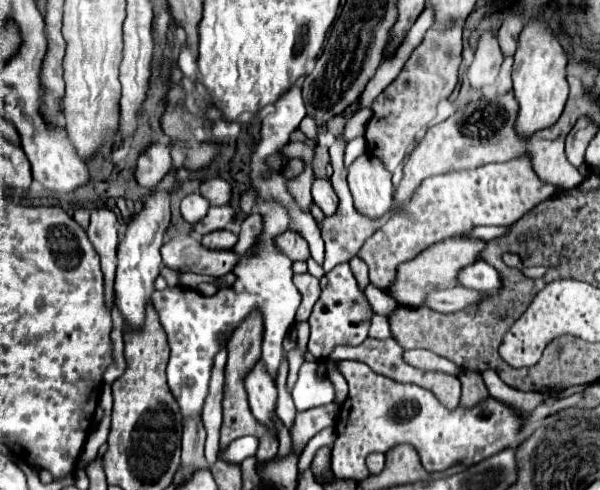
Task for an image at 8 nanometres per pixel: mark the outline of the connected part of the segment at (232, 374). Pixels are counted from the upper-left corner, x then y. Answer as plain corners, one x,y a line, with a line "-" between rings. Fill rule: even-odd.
250,315
230,337
228,341
228,361
226,361
226,369
224,369
224,399
222,399
222,411
224,411
224,421
222,421
222,429
220,429
220,451
224,451
234,439
242,437
242,435
255,435
259,440
259,456
265,456
267,460
274,458
278,452
278,438
271,435
268,429
264,429
254,415
250,415
250,407
248,407
248,395
244,389
244,379
246,375
254,369
254,365
260,359
260,343
262,343
262,319
258,319
258,315

